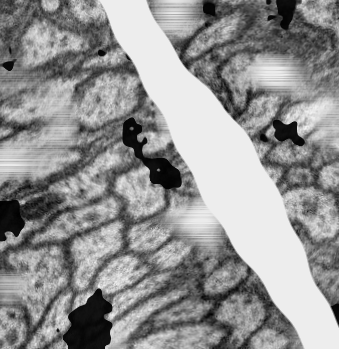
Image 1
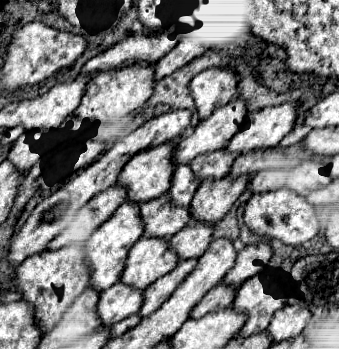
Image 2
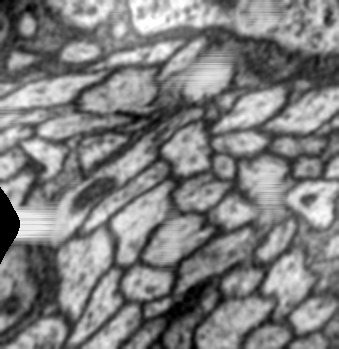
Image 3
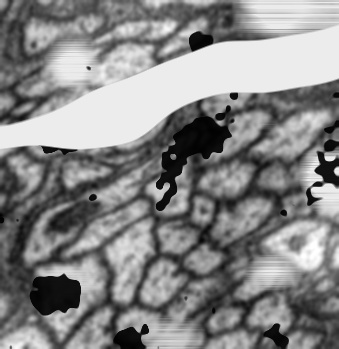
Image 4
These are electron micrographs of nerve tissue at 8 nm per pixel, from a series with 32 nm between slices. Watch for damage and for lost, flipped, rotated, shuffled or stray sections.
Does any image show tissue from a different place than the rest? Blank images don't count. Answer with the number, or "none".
none

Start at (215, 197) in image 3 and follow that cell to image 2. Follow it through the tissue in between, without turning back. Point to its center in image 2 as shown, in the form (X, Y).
(162, 219)

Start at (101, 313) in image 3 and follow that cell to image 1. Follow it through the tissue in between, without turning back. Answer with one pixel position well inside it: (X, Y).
(60, 318)

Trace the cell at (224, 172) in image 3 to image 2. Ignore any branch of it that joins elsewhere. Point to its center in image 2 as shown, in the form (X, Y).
(184, 184)

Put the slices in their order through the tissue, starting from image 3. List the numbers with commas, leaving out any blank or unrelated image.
3, 4, 1, 2

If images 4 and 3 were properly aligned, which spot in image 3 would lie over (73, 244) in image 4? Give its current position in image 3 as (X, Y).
(85, 223)

